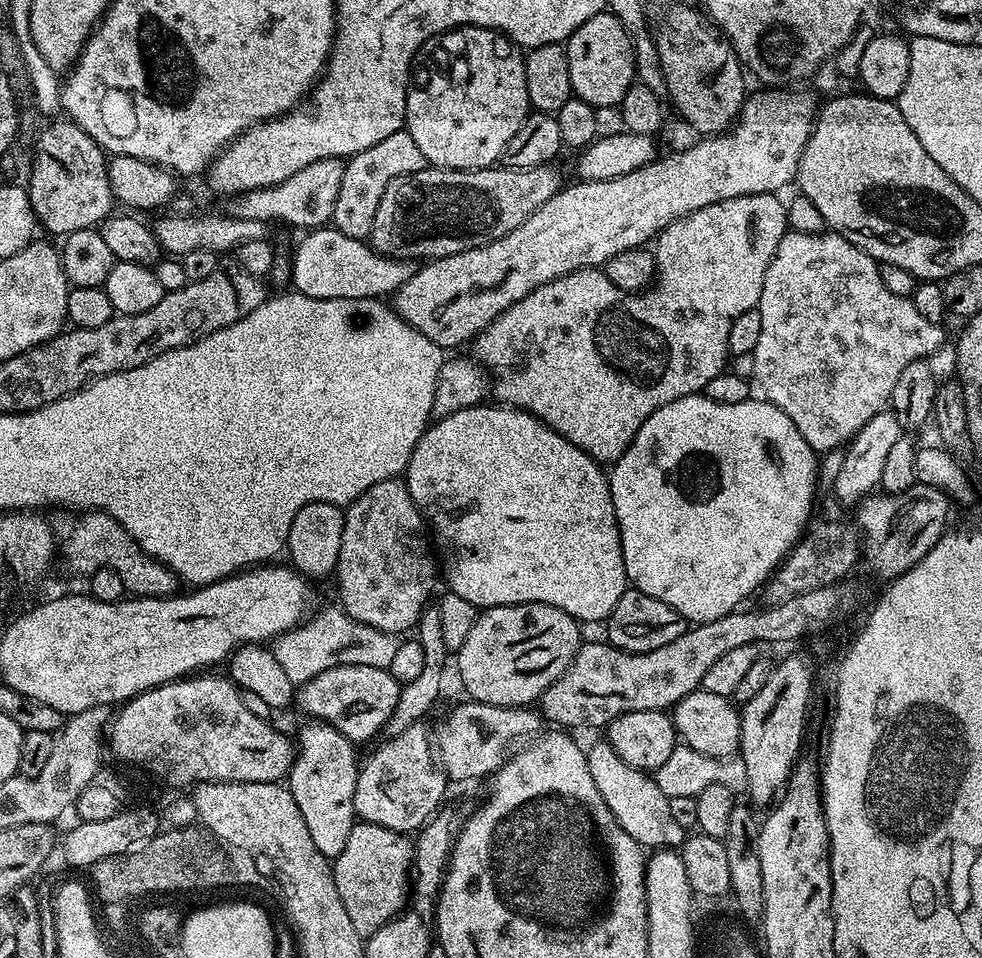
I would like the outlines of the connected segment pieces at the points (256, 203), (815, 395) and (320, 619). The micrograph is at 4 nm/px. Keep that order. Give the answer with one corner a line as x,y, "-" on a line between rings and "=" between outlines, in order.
331,156
310,166
302,166
298,174
290,174
286,182
270,188
255,188
249,192
237,192
227,201
227,215
238,219
260,219
267,222
281,220
284,224
293,224
299,230
323,228
334,214
334,202
338,202
338,189
342,186
342,174
345,161
=
791,230
784,233
778,242
778,250
774,250
774,254
770,258
766,278
762,282
762,294
758,307
762,314
762,334
758,338
758,346
752,351
755,387
759,391
760,388
764,391
761,392
763,399
778,406
778,410
782,410
782,414
786,414
786,418
790,418
790,422
794,422
794,426
798,428
798,434
802,434
802,438
806,438
806,442
810,442
810,446
817,454
833,452
847,445
856,432
862,430
862,426
866,426
866,422
870,422
870,418
874,418
874,414
885,411
891,405
892,391
902,370
906,370
906,366
910,366
910,362
932,358
932,355
944,344
943,327
922,318
922,314
918,314
918,310
914,310
909,297
890,294
890,290
886,290
886,286
882,286
880,264
871,256
855,248
850,242
846,242
846,238
842,238
837,232
831,230
825,230
818,234
802,234
=
339,606
319,612
309,615
303,624
283,632
270,644
274,658
295,686
310,682
322,674
322,670
330,670
334,666
378,666
387,669
390,662
394,662
400,640
393,633
374,630
374,626
366,626
366,622
350,618

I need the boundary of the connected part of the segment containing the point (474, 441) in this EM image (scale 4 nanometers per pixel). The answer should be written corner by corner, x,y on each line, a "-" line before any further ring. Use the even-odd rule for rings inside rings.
485,402
475,404
466,410
458,410
458,414
439,417
435,422
429,423
422,438
418,438
418,446
414,446
414,454
410,454
406,483
410,490
410,498
414,498
431,531
435,535
437,532
445,540
442,572
443,575
444,572
448,575
447,587
454,594
458,594
458,598
466,598
466,602
470,602
478,610
507,604
549,604
558,606
558,610
566,610
566,614
573,616
577,622
585,622
584,620
604,622
614,610
614,606
618,606
618,598
622,598
624,589
629,587
626,566
622,558
620,527
605,469
597,464
590,454
578,450
574,442
562,438
562,434
546,426
534,414
499,402

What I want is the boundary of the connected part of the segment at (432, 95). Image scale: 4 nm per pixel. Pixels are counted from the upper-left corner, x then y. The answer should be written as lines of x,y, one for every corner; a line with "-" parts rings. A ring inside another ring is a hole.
461,26
432,36
416,51
408,78
404,122
410,138
418,142
418,150
422,150
429,165
438,168
493,167
529,115
524,56
521,49
499,31

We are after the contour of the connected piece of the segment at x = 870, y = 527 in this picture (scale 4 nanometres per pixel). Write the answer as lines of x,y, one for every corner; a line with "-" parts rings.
917,483
897,496
885,495
875,504
872,498
859,501
855,527
862,537
862,560
876,576
891,582
906,574
932,549
946,531
950,501
928,484

